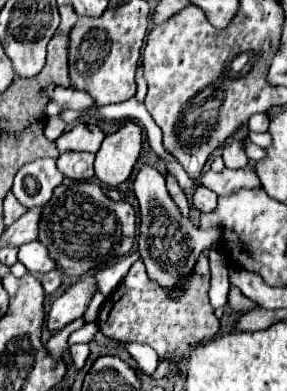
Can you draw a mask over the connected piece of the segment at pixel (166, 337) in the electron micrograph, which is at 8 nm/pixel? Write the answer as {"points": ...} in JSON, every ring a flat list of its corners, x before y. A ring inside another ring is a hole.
{"points":[[204,253,198,257,192,277,186,279,186,287,178,293,178,297,170,297,164,287,148,277,144,263,136,261,126,279,104,301,98,315,100,329,112,339,148,343,162,359,188,355,194,347,202,345,202,341,210,341,220,331,208,329,208,281,208,257]]}

